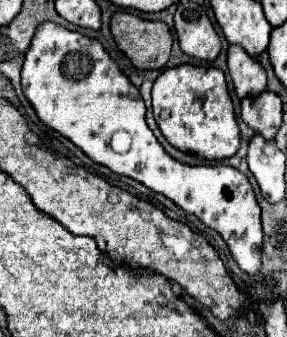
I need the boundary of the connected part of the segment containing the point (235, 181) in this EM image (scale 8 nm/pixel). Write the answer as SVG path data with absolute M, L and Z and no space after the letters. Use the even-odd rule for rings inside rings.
M43 23L23 61L21 83L25 97L47 127L73 141L95 163L143 183L147 189L171 199L185 213L197 215L223 237L233 259L249 277L255 279L261 273L261 207L249 179L227 165L191 167L169 157L145 123L143 99L129 97L139 91L119 71L97 39L85 45L81 43L81 33L67 31L55 23ZM115 131L127 131L133 139L131 149L123 155L115 153L109 145Z

